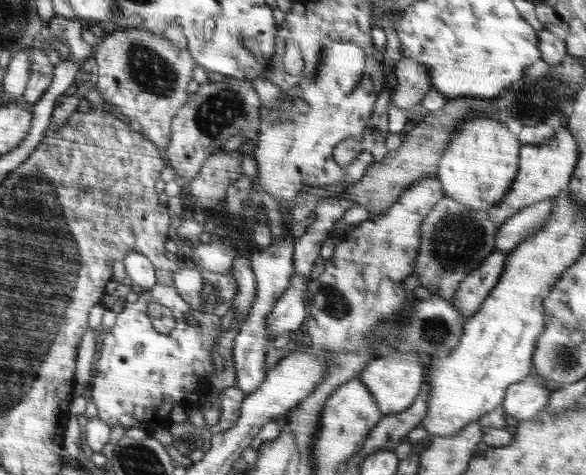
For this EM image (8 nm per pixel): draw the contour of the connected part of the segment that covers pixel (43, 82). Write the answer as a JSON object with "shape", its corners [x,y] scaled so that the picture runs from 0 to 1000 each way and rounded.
{"shape":[[[56,101],[51,107],[55,126],[55,158],[41,187],[41,213],[51,223],[58,223],[72,198],[85,183],[85,173],[92,164],[92,135],[85,131],[77,107]]]}

